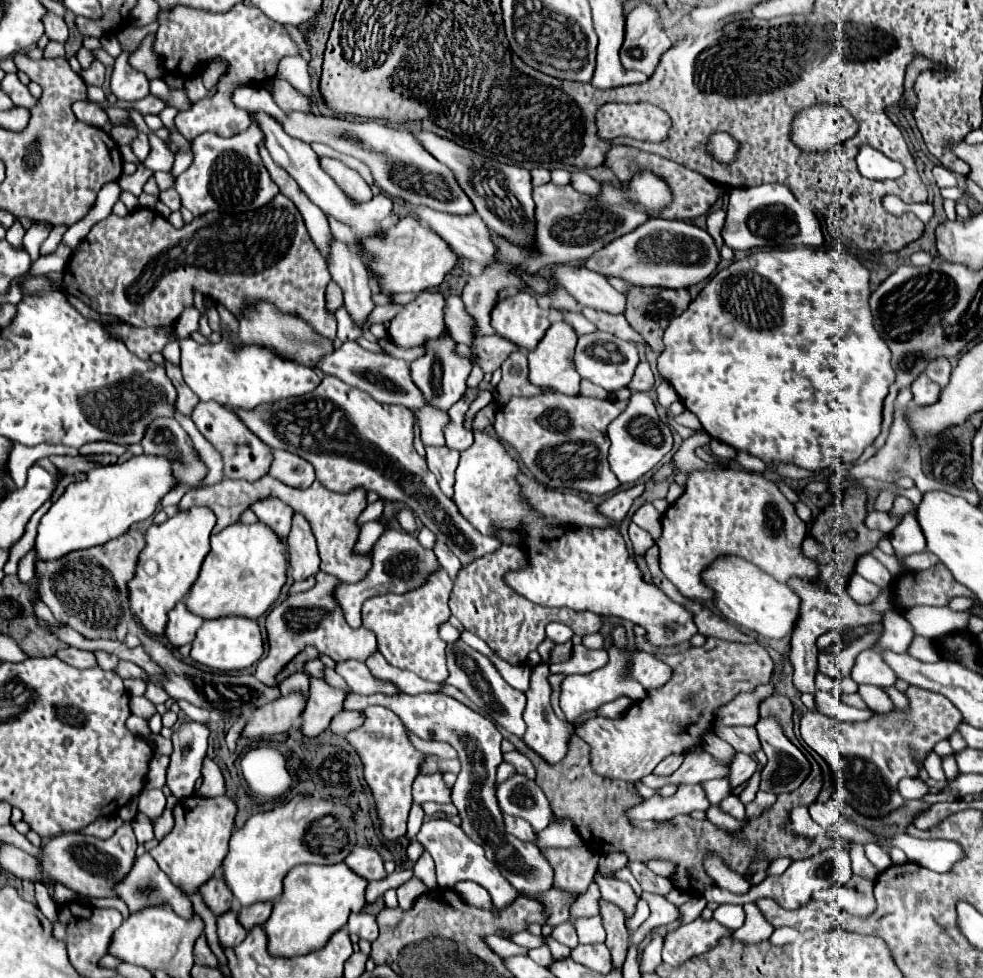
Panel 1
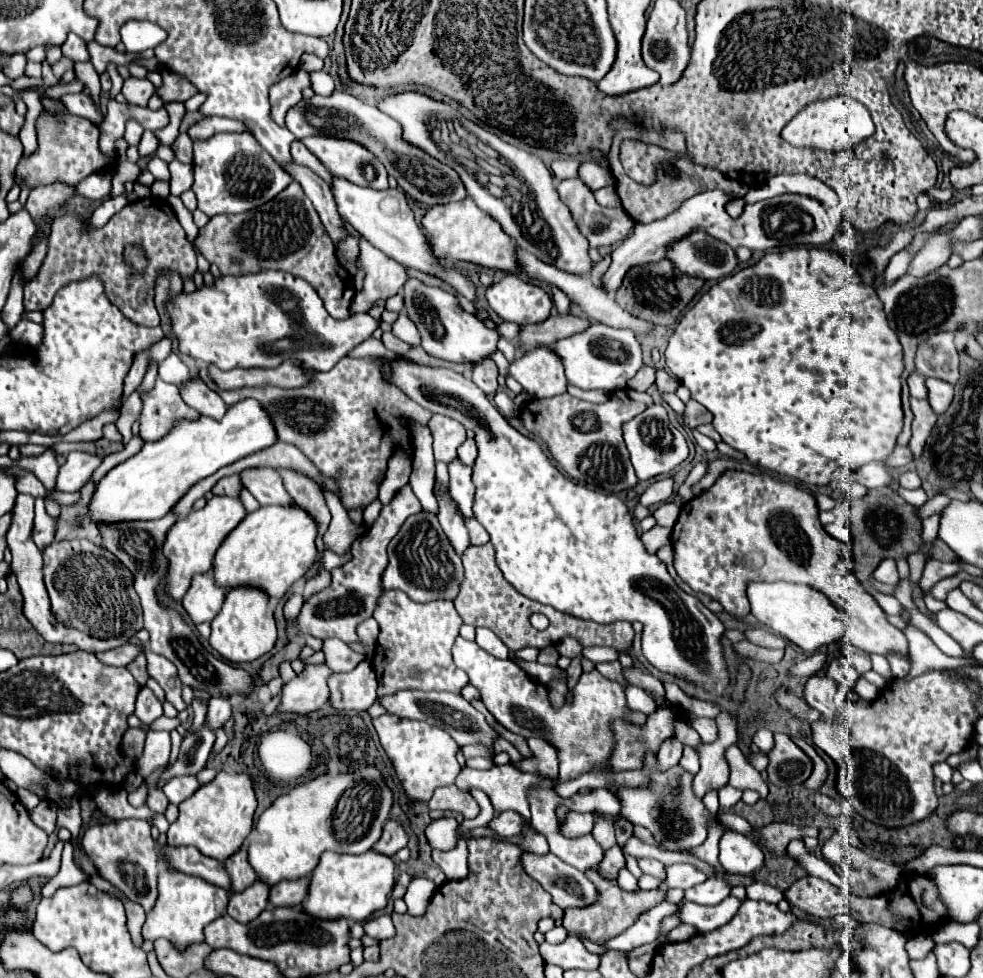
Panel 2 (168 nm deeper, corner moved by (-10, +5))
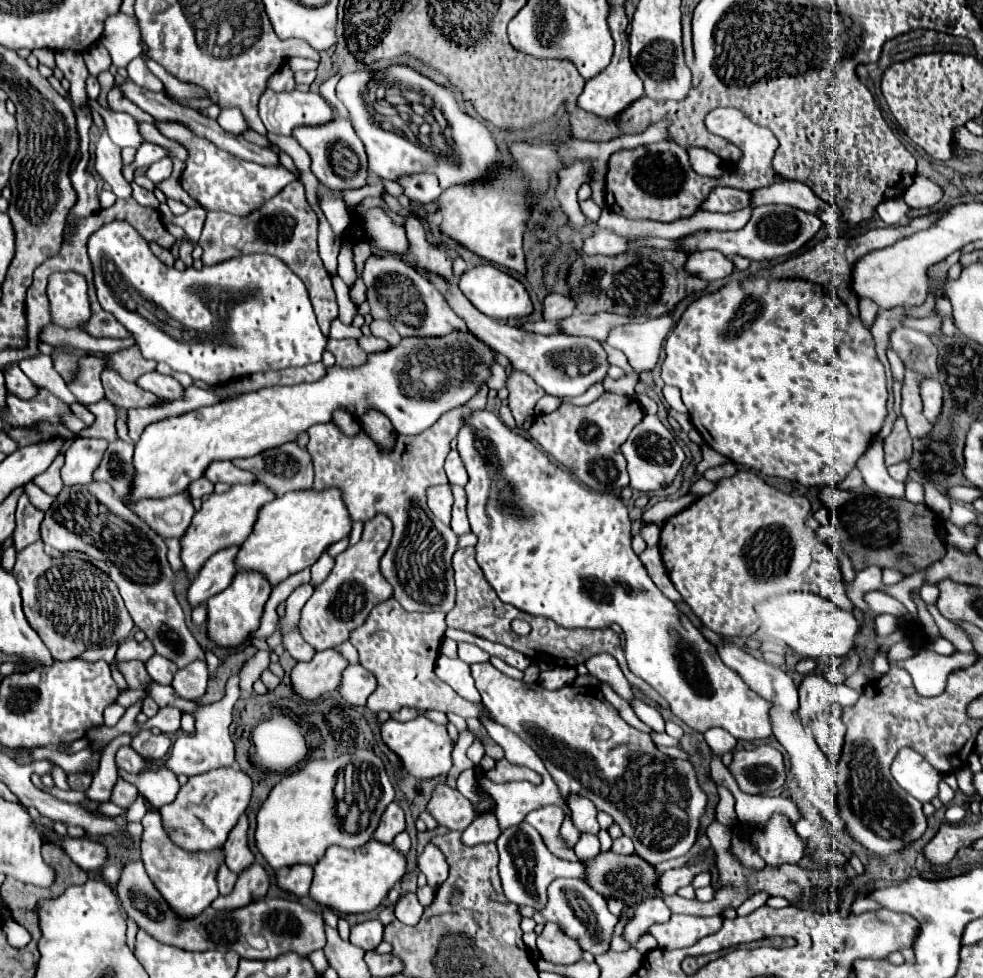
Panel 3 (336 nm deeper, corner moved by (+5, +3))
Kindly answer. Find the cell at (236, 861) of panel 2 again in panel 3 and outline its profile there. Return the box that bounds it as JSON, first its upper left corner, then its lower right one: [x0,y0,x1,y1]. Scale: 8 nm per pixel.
[226,814,254,874]

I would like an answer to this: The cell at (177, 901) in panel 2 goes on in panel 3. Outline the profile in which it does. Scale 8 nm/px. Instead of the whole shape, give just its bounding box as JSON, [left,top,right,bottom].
[140,812,224,918]

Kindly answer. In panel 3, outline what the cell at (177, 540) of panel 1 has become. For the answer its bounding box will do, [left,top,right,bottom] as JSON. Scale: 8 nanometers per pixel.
[180,480,276,580]

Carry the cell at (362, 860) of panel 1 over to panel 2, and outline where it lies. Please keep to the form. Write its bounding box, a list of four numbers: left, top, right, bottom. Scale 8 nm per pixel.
[373,822,407,858]

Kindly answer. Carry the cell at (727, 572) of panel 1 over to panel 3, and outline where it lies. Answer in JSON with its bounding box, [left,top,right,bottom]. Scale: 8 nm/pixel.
[756,592,860,658]

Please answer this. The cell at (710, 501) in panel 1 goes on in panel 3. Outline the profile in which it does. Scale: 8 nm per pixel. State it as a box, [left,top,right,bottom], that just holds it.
[660,470,854,636]

